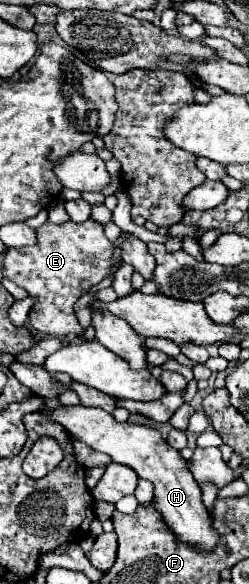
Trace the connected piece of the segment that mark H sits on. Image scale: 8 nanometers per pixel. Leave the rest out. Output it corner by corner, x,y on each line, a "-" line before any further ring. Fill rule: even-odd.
61,406
57,410
45,410
47,416
57,420
71,436
89,444
91,448
111,456
113,462
129,466
139,478
153,482
155,486
155,508
161,512
167,526
177,534
181,542
187,542
199,550
211,550
217,544
217,534
209,522
209,512
201,502
201,490
195,478
185,470
185,460
175,448
171,448
157,430
137,426
129,422
115,422
111,414
97,408
83,406

